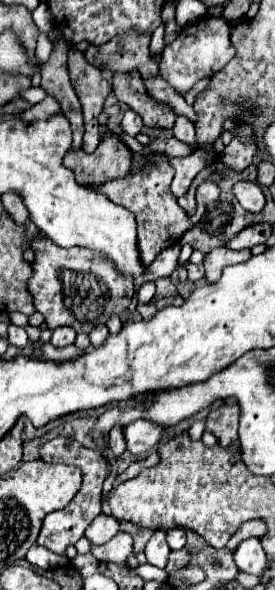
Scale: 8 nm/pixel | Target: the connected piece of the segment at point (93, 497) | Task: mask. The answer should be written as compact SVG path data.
M57 436L49 442L45 442L41 446L41 458L45 462L55 462L55 460L63 460L65 456L65 462L67 464L75 464L83 470L83 486L81 490L75 494L75 498L67 504L67 508L63 510L57 510L53 514L47 514L47 518L43 520L43 528L39 532L39 538L37 538L37 544L39 546L45 546L49 548L51 552L55 554L65 554L67 546L73 546L79 538L82 538L87 530L87 526L93 522L93 518L101 512L101 492L103 492L103 482L109 474L109 460L97 452L97 450L91 450L91 448L85 448L81 446L77 440L73 438L63 438L63 436Z

